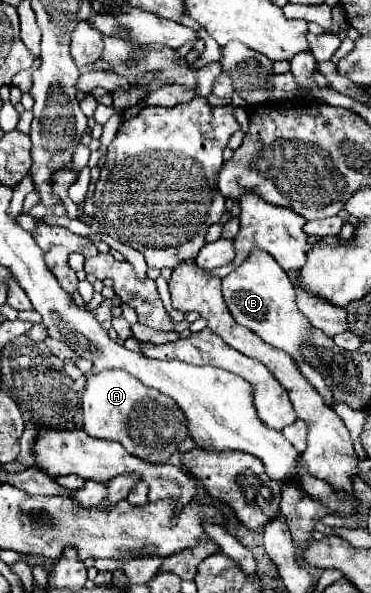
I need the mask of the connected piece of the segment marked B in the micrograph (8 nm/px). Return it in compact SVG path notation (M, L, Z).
M260 249L252 251L238 269L222 279L222 295L232 317L240 325L248 327L274 349L288 353L300 363L308 363L308 359L302 355L302 347L308 345L312 325L296 307L296 289L286 271L268 253Z

